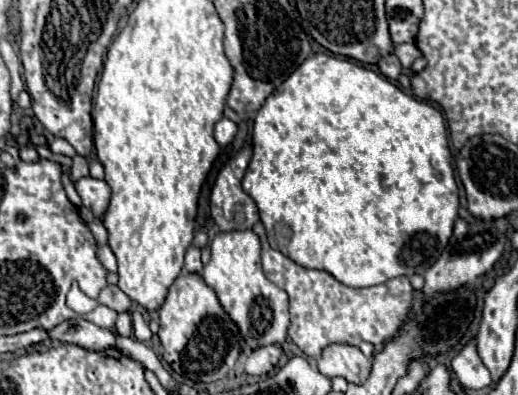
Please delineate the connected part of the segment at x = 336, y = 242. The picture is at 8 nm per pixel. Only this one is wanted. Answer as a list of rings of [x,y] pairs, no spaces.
[[[317,53],[303,65],[299,65],[299,69],[295,69],[293,75],[287,77],[287,81],[279,89],[275,89],[275,93],[271,93],[271,97],[267,97],[267,101],[259,109],[253,125],[253,157],[243,177],[243,189],[255,199],[269,237],[269,245],[273,249],[285,253],[295,263],[307,269],[323,269],[349,287],[373,287],[401,275],[425,275],[425,271],[441,257],[443,249],[447,247],[459,211],[459,187],[455,183],[455,173],[451,167],[451,151],[443,115],[433,105],[403,93],[381,73],[365,69],[355,61],[325,53]]]

